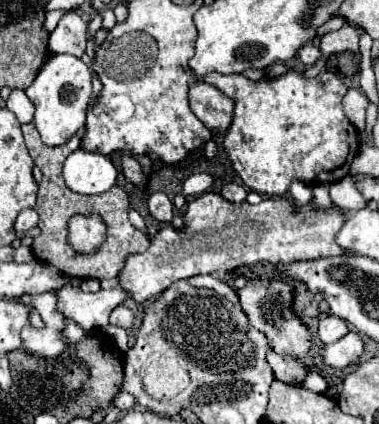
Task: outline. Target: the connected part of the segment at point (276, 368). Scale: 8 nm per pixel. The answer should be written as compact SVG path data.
M269 352L267 362L271 364L271 368L279 380L285 380L285 384L293 384L293 386L295 384L299 386L311 372L309 366L305 366L303 362L299 362L295 356L289 356L289 354L281 356L281 354Z

